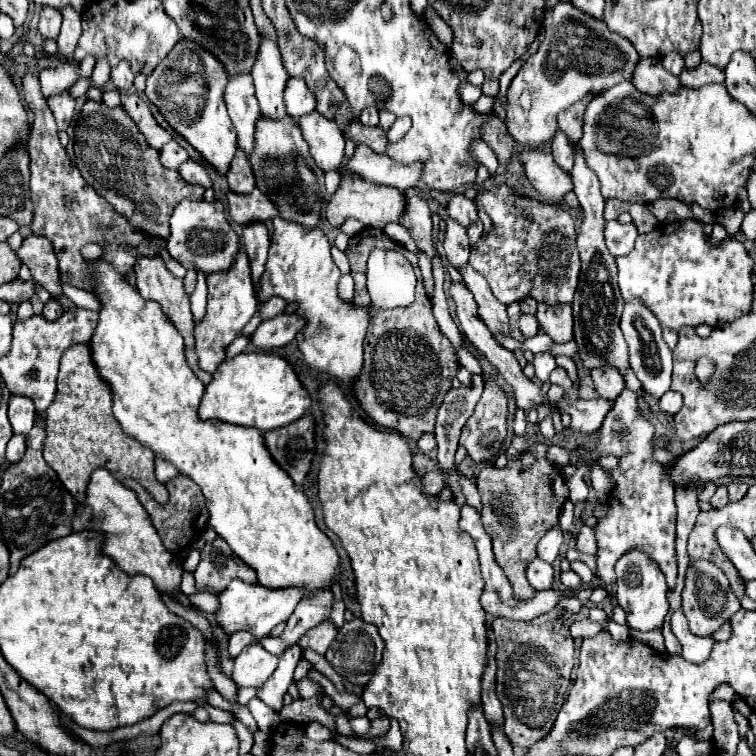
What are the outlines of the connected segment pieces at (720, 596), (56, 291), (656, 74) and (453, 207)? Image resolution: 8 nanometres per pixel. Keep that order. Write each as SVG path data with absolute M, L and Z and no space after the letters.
M696 560L696 562L690 562L686 568L684 590L682 590L682 610L688 618L690 632L712 636L712 632L716 632L724 622L730 620L730 616L736 610L740 610L740 600L732 592L726 574L714 562Z
M28 236L24 238L20 250L16 250L22 264L26 264L32 272L32 280L44 286L52 296L60 296L60 274L58 274L58 260L54 254L52 244L42 236Z
M644 56L638 58L632 84L636 86L636 90L650 96L656 96L660 92L676 92L680 88L680 82L676 76L664 70L664 66L658 60L650 60Z
M462 192L454 194L454 196L448 200L446 210L448 210L448 216L450 216L452 220L456 220L458 224L462 224L462 226L470 226L470 224L478 218L474 200L466 198Z

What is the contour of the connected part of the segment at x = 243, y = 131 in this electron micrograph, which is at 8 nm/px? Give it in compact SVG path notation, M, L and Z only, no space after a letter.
M236 74L228 78L228 86L224 88L224 102L228 106L228 116L238 134L238 148L246 154L254 148L254 126L260 118L260 108L254 96L252 76Z

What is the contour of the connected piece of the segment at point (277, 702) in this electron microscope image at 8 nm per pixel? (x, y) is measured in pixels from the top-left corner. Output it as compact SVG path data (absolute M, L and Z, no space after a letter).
M300 646L288 648L280 656L280 664L276 672L272 674L272 678L268 678L268 682L264 682L264 686L260 686L256 692L256 698L260 698L274 712L280 712L284 706L284 694L288 692L288 686L292 684L292 674L300 656L302 656Z

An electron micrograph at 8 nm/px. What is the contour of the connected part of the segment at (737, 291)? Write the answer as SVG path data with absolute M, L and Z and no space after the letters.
M680 220L670 224L658 224L652 232L636 238L636 246L630 254L618 256L618 286L622 290L624 300L640 298L650 310L656 314L662 326L680 330L682 326L700 326L708 324L712 328L736 320L744 316L752 308L752 266L754 260L748 256L742 242L736 238L726 238L720 246L710 246L704 232L702 222L698 220Z

